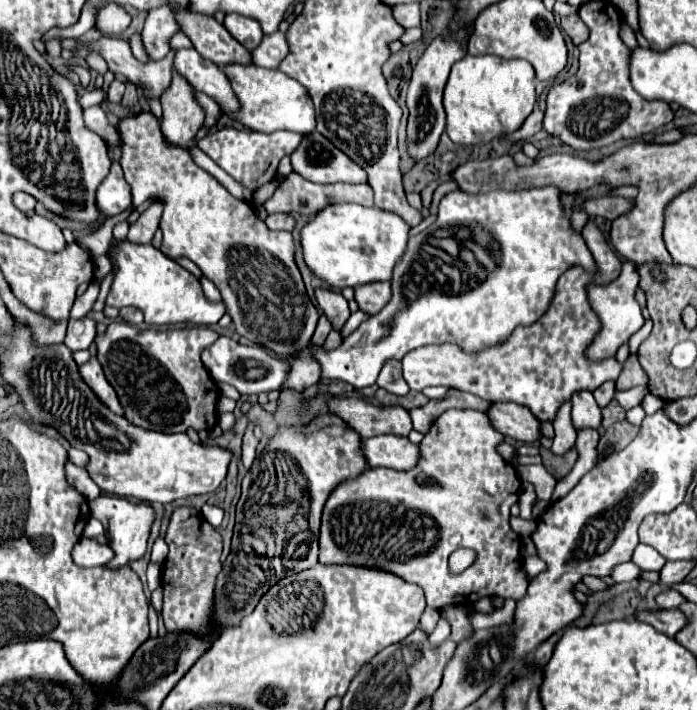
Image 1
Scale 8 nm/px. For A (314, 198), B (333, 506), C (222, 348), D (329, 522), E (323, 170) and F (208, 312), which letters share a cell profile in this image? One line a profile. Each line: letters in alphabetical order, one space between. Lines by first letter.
A
B D
C
E
F

